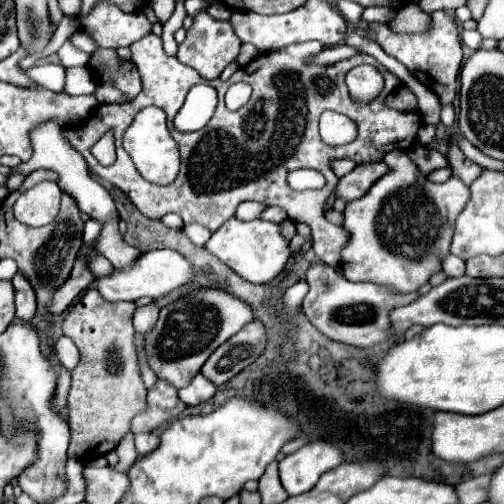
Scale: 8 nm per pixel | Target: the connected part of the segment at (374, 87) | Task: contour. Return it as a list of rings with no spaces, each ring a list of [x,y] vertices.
[[[356,66],[346,74],[346,84],[356,102],[368,104],[384,88],[382,74],[374,66]]]

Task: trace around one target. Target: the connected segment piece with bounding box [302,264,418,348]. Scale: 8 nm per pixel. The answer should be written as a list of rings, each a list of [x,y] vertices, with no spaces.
[[[326,264],[310,266],[306,272],[306,282],[310,290],[302,302],[302,310],[308,316],[308,320],[324,336],[344,344],[358,346],[358,348],[370,348],[374,344],[386,342],[390,338],[388,310],[410,304],[418,298],[418,292],[392,294],[388,292],[388,288],[378,284],[350,282],[344,276],[340,276],[332,266],[326,266]]]

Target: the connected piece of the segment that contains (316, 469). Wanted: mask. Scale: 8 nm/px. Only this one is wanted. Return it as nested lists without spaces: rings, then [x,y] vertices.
[[[312,442],[278,462],[280,482],[288,496],[298,496],[316,486],[318,478],[342,462],[342,452],[330,442]]]

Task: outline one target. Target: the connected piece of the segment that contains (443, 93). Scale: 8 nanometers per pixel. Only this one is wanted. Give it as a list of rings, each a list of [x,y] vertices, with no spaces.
[[[432,12],[432,28],[426,34],[394,34],[384,22],[370,23],[369,29],[374,32],[375,41],[384,48],[386,54],[402,62],[412,76],[416,76],[440,98],[440,102],[452,104],[456,94],[456,76],[462,64],[462,42],[454,20],[446,12]]]

